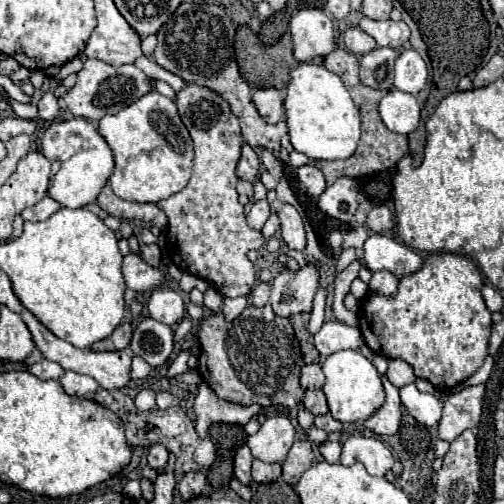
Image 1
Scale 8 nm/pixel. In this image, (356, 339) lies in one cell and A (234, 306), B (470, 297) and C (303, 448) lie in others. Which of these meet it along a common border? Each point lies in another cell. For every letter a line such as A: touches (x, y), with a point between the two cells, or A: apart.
A: apart
B: touches (361, 334)
C: apart

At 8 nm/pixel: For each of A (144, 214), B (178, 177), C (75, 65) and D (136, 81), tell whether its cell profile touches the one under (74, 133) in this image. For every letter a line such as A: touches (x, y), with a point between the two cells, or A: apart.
A: touches (101, 191)
B: touches (109, 148)
C: apart
D: touches (83, 118)

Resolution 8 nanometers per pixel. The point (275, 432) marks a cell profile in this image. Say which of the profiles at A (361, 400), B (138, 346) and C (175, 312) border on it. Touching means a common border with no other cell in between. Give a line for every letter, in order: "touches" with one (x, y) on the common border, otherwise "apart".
A: apart
B: apart
C: apart

